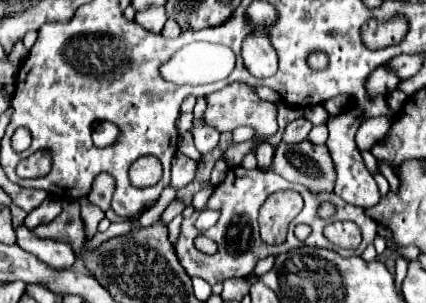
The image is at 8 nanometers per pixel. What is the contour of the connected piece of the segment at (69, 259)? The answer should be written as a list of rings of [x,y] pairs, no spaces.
[[[20,224],[16,228],[16,236],[18,236],[18,246],[20,248],[38,256],[42,262],[46,262],[52,268],[70,268],[76,260],[72,248],[68,244],[48,240],[48,238],[38,238],[34,234],[34,230],[24,228],[24,224]]]

